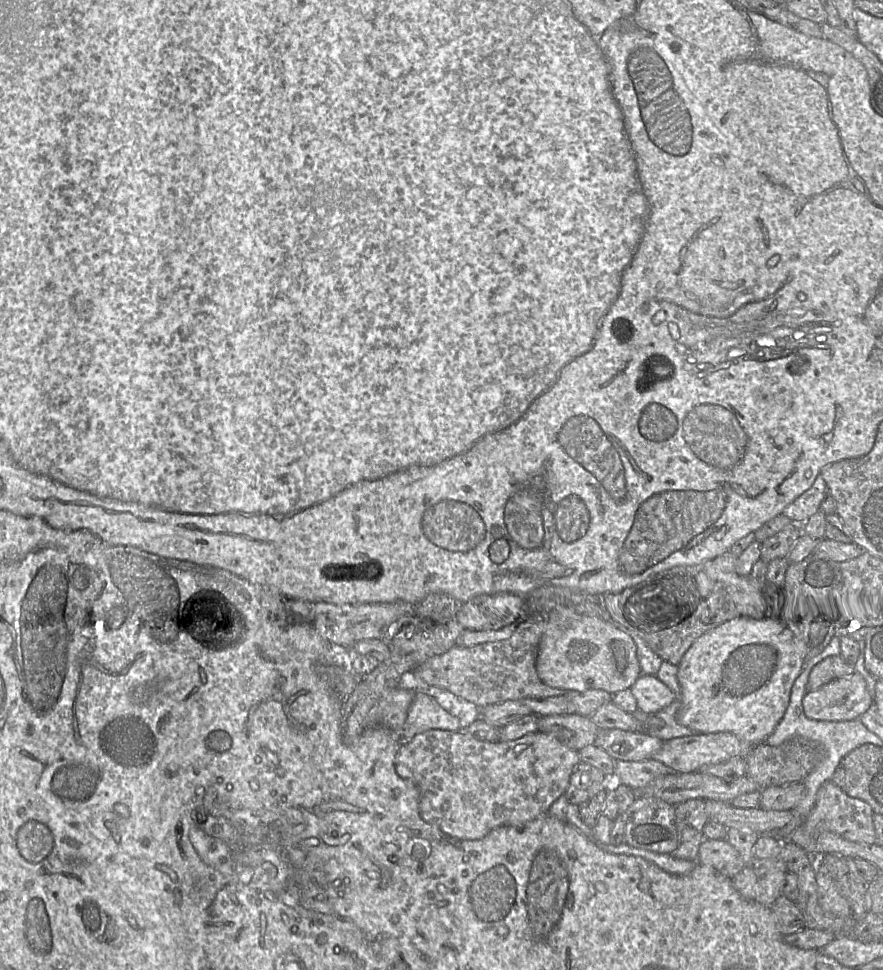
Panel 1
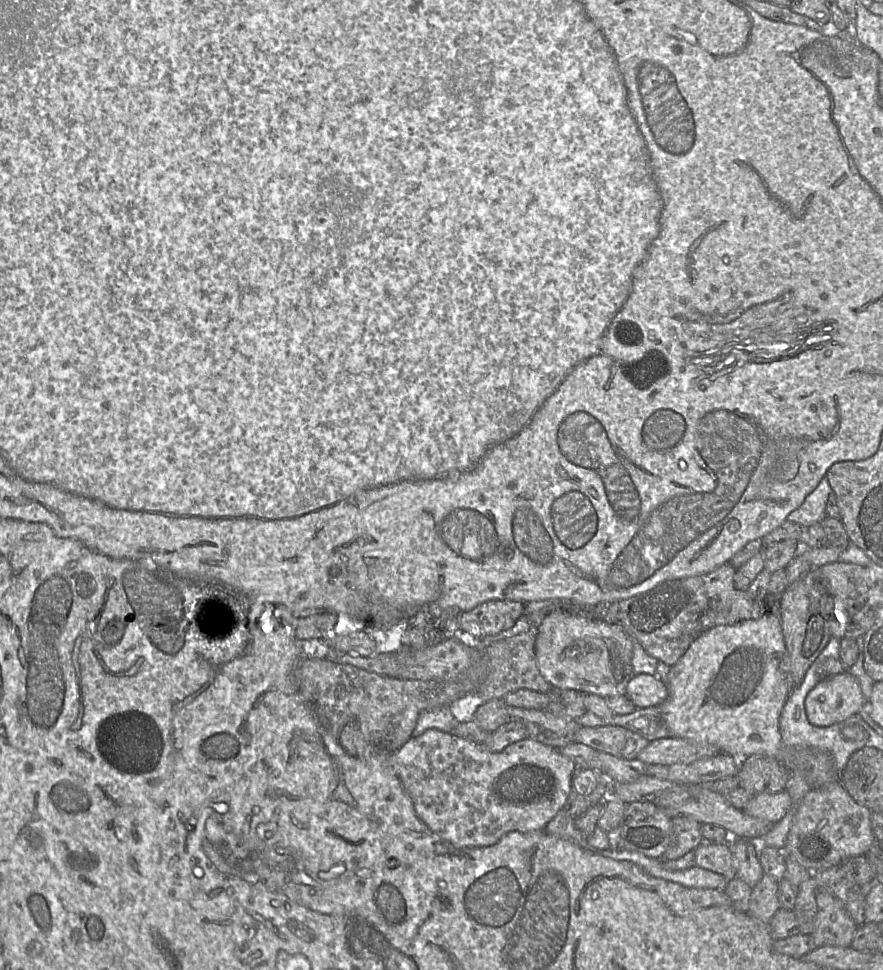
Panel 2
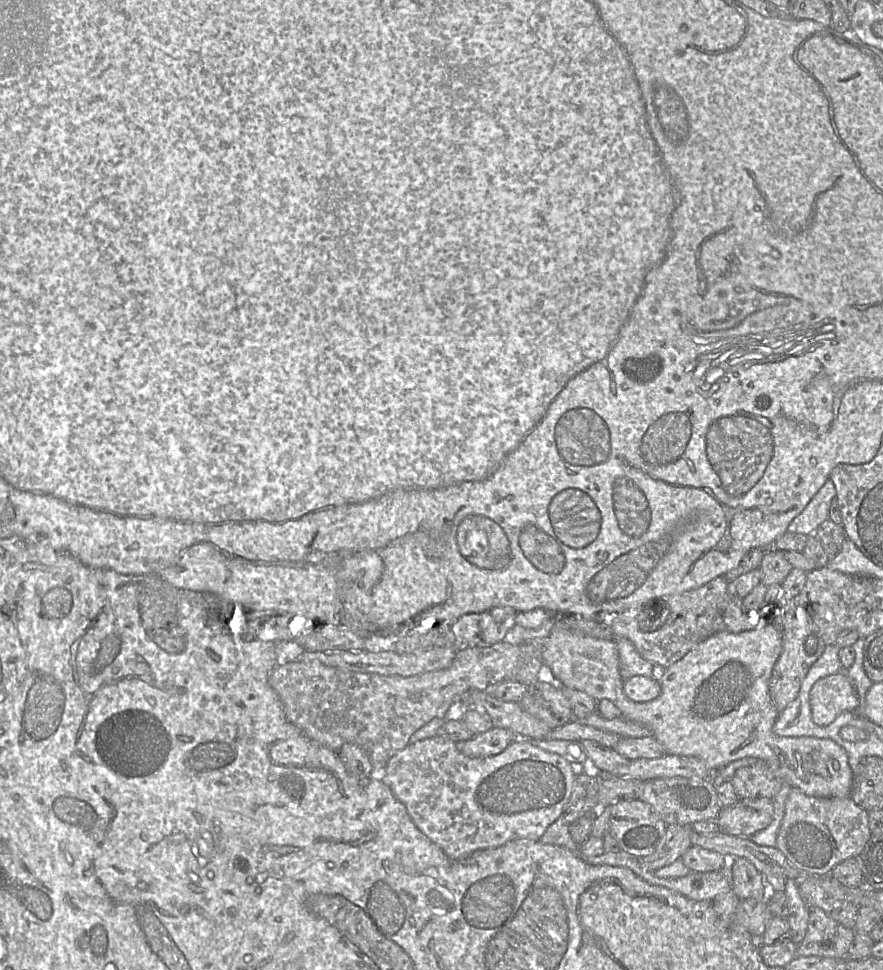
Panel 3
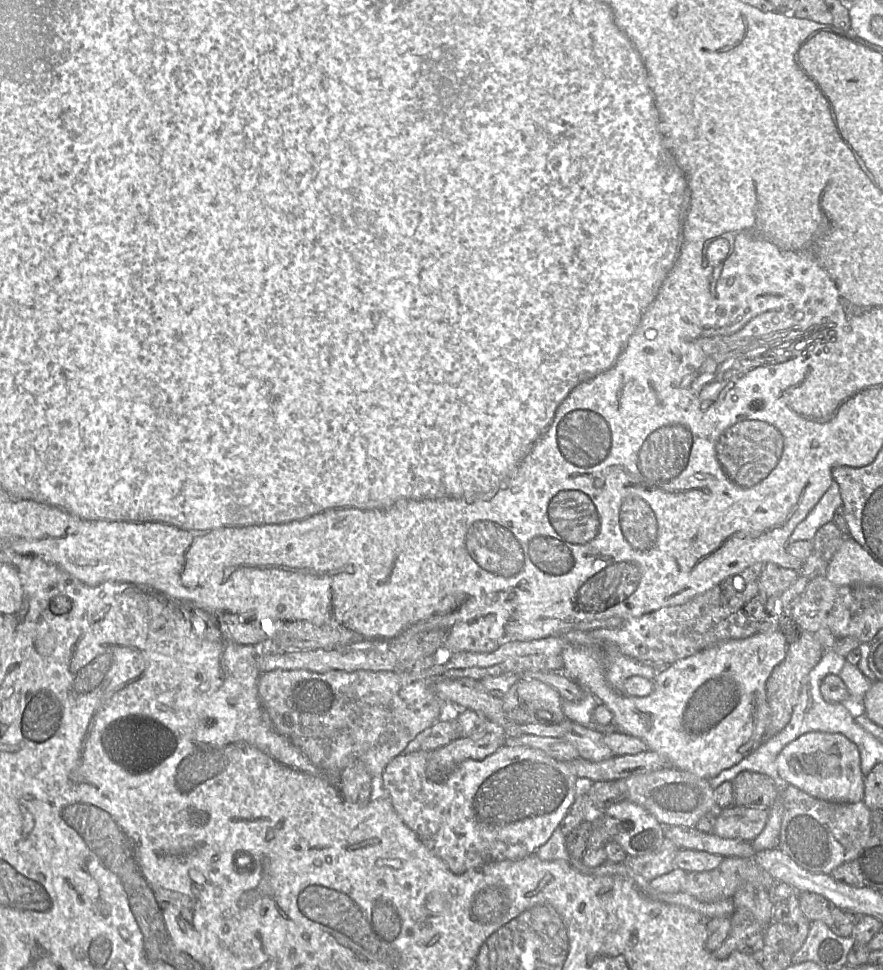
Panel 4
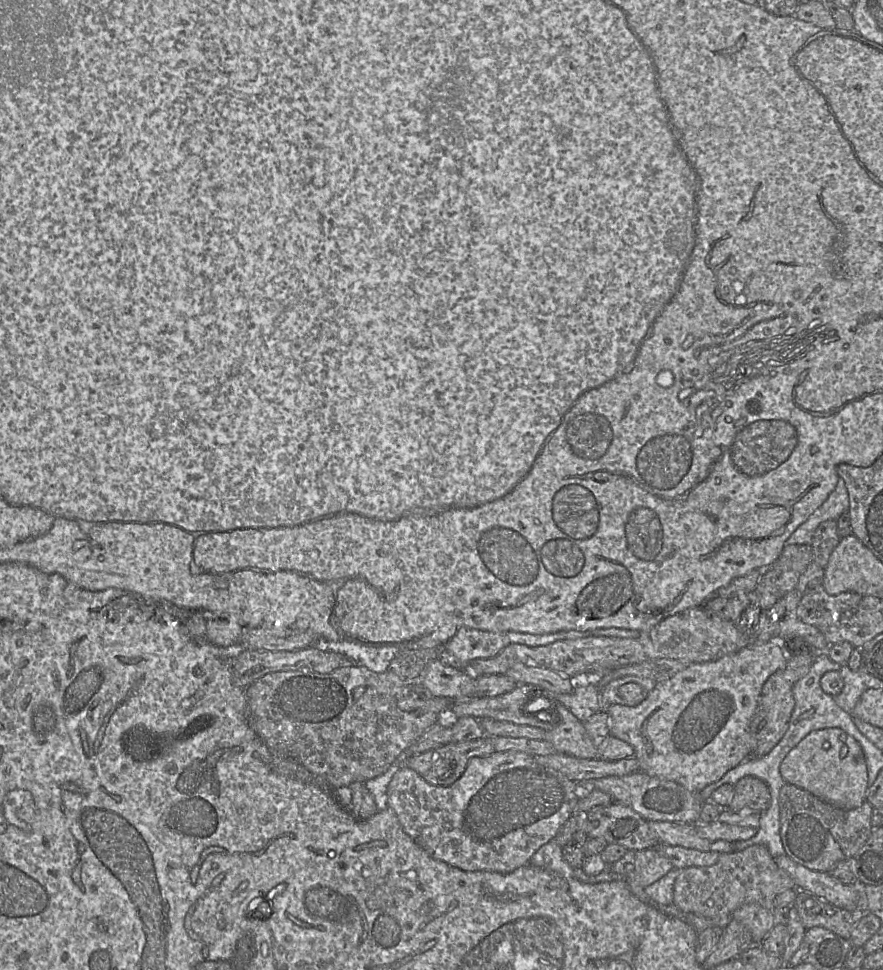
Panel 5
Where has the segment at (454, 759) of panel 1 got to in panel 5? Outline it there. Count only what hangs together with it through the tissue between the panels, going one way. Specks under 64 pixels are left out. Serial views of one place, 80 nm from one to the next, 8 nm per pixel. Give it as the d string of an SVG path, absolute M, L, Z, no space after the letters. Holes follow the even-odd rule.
M504 751L471 758L462 776L448 787L432 785L415 770L401 766L389 783L387 798L404 831L434 859L463 871L505 874L528 864L540 847L555 838L562 825L576 813L580 792L579 784L539 764L534 756Z

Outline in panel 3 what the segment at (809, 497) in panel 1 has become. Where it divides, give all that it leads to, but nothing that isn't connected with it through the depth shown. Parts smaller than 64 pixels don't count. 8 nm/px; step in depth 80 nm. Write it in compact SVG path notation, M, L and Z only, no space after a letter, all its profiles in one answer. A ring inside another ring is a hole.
M828 479L809 501L803 511L791 521L788 526L788 531L806 535L814 534L818 526L829 519L829 508L835 496L835 486Z

